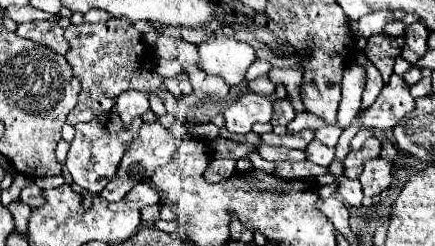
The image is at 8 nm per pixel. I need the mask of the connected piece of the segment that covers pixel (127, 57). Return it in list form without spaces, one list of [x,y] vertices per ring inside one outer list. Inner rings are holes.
[[[109,19],[107,23],[69,25],[65,39],[69,43],[65,57],[73,67],[73,75],[81,83],[79,103],[69,113],[67,123],[77,125],[81,121],[91,121],[99,111],[109,111],[117,97],[129,89],[157,95],[163,89],[163,79],[159,73],[155,73],[155,55],[151,47],[141,41],[141,33],[131,27],[131,21]]]

